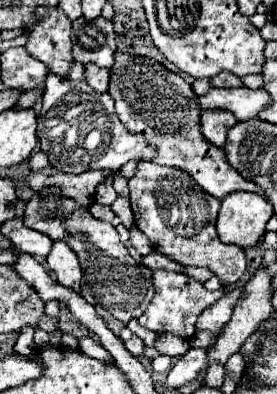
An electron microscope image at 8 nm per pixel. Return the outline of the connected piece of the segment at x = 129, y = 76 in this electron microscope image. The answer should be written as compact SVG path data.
M117 54L117 62L111 68L109 94L117 104L117 116L121 122L131 128L131 132L143 134L149 144L157 146L157 156L153 162L185 168L193 174L193 180L211 196L223 200L229 192L253 192L261 194L251 180L243 178L227 160L225 152L213 144L209 144L199 132L199 112L197 112L197 96L191 90L191 84L185 82L179 74L167 70L163 64L151 58Z

